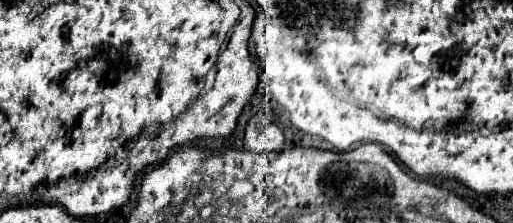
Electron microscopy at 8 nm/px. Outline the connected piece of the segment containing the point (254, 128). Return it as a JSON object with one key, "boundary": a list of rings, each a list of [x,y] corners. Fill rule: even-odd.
{"boundary":[[[256,113],[246,127],[244,149],[256,153],[278,153],[286,149],[286,139],[280,127],[276,127],[264,113]]]}

